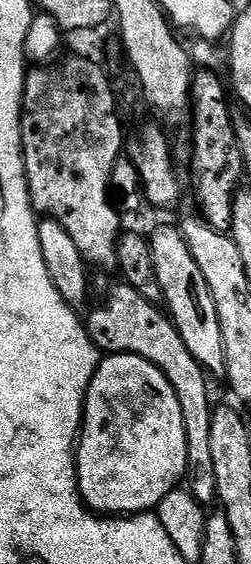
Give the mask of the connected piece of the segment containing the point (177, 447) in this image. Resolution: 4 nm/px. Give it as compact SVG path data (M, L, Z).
M109 354L101 358L92 384L88 387L88 396L84 398L84 422L80 429L76 444L76 480L80 486L80 498L84 500L85 507L97 515L105 517L123 517L125 515L143 515L157 510L160 502L167 494L179 488L186 476L186 425L182 425L182 405L178 405L178 397L170 385L170 381L164 376L164 372L158 370L150 361L144 360L138 355L114 355Z

